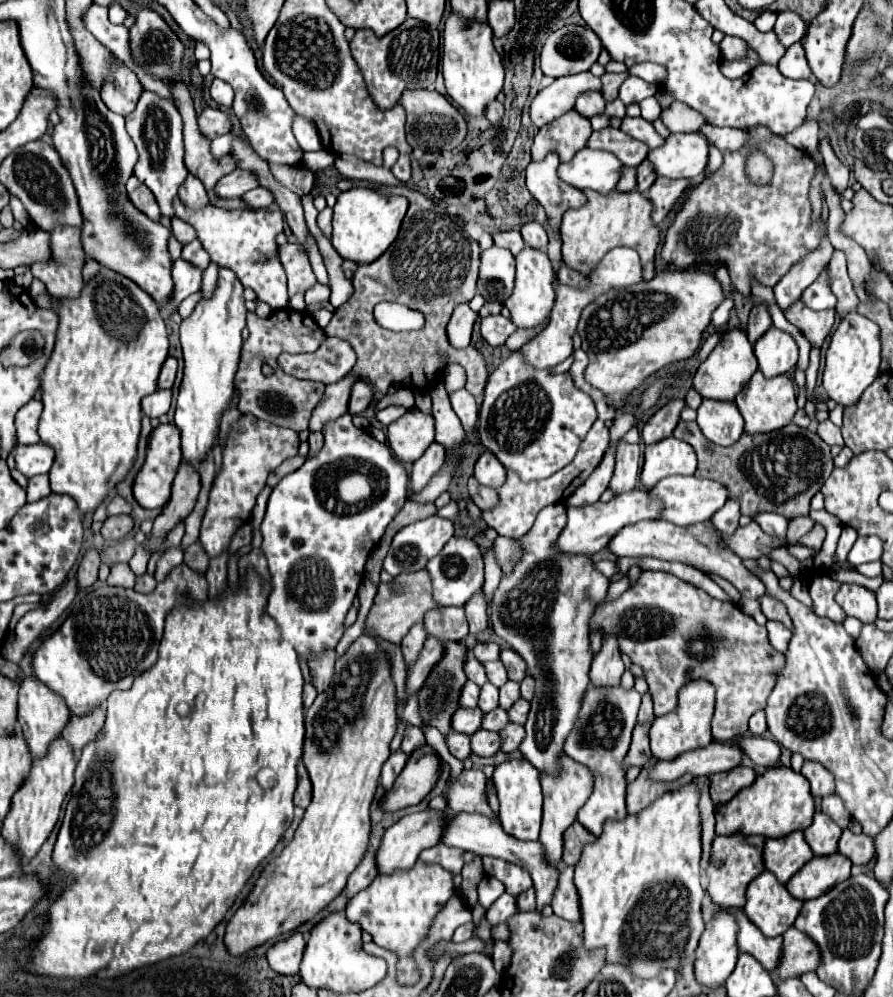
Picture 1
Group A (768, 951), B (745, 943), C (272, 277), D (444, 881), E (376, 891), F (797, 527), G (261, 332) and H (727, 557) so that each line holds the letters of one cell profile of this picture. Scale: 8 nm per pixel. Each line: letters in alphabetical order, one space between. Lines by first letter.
A B
C
D E
F
G
H

